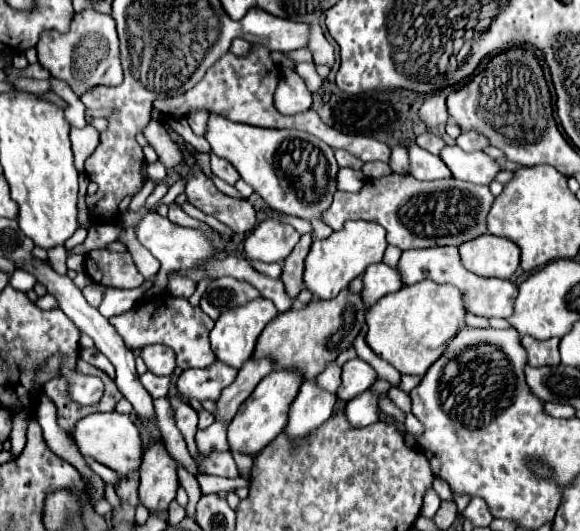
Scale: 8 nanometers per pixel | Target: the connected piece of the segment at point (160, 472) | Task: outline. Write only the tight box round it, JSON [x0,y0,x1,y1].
[139,445,177,513]

